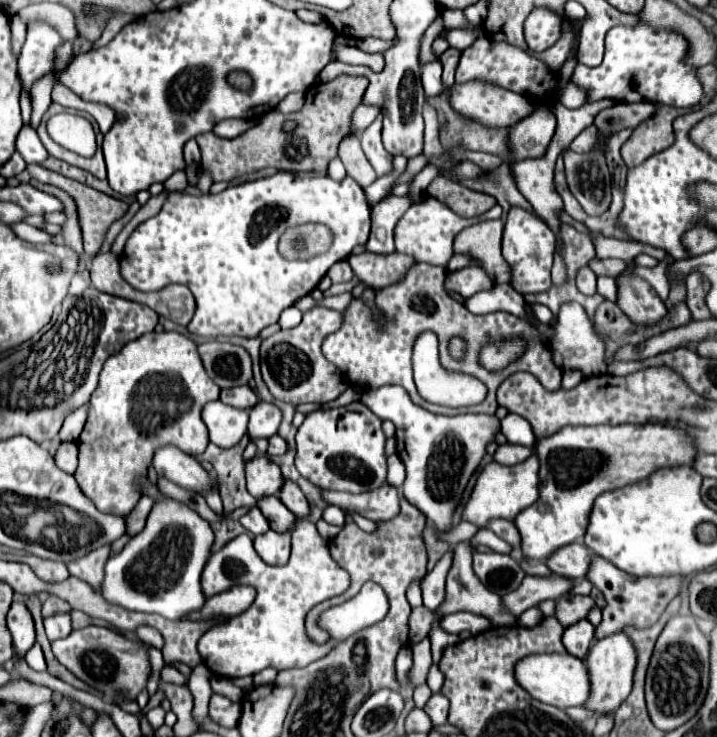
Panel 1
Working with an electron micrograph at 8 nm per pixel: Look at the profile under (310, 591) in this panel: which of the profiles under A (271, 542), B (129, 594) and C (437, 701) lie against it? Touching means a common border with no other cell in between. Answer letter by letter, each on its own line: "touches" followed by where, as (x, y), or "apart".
A: touches (267, 562)
B: touches (201, 575)
C: apart

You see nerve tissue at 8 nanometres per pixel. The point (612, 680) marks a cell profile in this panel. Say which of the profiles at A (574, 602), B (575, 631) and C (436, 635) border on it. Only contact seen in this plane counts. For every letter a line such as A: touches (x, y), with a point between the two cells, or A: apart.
A: apart
B: touches (589, 649)
C: apart

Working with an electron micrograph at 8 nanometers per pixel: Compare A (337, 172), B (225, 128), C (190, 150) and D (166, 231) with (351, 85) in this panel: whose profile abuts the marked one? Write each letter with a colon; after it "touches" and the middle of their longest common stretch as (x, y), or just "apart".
A: touches (330, 162)
B: touches (233, 137)
C: touches (199, 150)
D: touches (284, 170)

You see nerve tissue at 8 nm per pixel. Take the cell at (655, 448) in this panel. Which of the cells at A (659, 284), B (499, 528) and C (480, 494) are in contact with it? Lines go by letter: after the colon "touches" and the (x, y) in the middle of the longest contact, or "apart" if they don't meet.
A: apart
B: touches (520, 536)
C: touches (538, 487)

